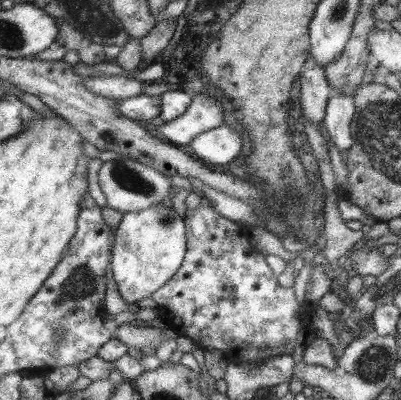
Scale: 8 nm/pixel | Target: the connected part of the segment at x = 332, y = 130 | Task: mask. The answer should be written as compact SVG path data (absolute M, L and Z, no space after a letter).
M335 93L327 99L321 130L337 151L345 151L352 144L349 123L354 114L354 99L351 94Z

